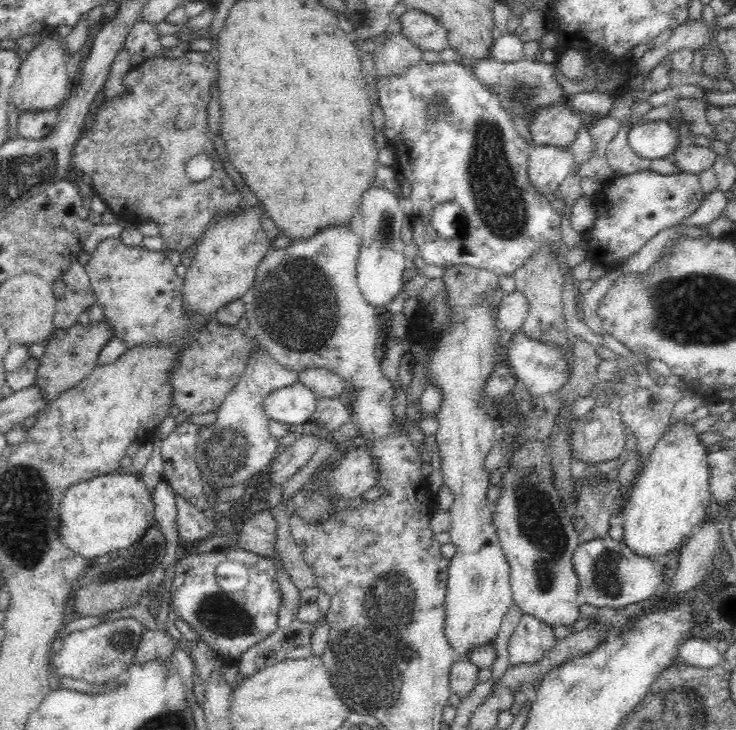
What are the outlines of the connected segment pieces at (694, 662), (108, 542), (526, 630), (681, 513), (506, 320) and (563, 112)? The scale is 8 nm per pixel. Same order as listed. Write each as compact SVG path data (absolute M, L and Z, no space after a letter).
M688 637L678 646L678 661L686 665L712 668L719 664L720 658L716 645L706 639Z
M101 473L80 484L70 486L66 490L66 496L62 498L62 508L59 513L59 535L62 544L89 562L104 554L115 555L120 548L128 548L154 524L155 520L152 495L144 481L132 473Z
M522 613L508 642L509 664L534 664L556 644L556 641L552 625L530 613Z
M688 416L674 426L668 426L665 434L660 436L656 446L652 448L648 460L644 462L644 468L638 476L638 480L632 486L630 498L622 512L622 541L638 556L652 558L661 554L666 556L674 548L680 546L683 540L689 538L693 529L703 520L706 508L713 501L713 494L709 489L709 468L706 462L710 452L705 445L700 443L698 434L694 430L695 421Z
M518 290L511 294L505 294L497 310L497 321L506 338L521 331L529 310L530 304Z
M569 103L542 107L527 124L535 145L571 148L576 132L586 126L586 116L574 111Z

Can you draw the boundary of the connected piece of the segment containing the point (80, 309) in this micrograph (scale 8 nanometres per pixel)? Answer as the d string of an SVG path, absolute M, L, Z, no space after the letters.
M66 288L64 297L56 304L56 313L53 319L55 329L68 330L78 324L79 316L96 305L94 291L89 288L82 293L74 293Z

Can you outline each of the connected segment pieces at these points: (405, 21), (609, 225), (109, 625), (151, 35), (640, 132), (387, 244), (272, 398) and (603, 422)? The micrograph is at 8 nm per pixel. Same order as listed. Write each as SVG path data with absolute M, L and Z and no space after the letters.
M408 8L398 20L401 32L423 51L434 50L440 53L449 47L446 29L431 14Z
M644 169L614 176L596 198L596 220L587 236L598 240L600 262L624 263L660 230L674 226L692 214L704 197L698 174L694 173L664 174Z
M133 617L120 618L70 633L62 640L61 645L51 652L50 660L55 666L56 674L85 680L94 686L118 680L134 661L145 629L142 622Z
M137 21L128 33L123 46L130 55L139 54L144 59L156 58L163 55L162 39L154 23Z
M649 121L632 127L627 134L632 151L638 156L649 159L661 159L671 156L679 145L678 130L674 130L668 121Z
M384 186L370 187L361 196L361 204L358 210L359 217L355 218L353 230L361 237L361 245L359 248L359 255L357 258L357 284L361 291L364 300L368 301L372 307L386 306L397 295L403 292L405 282L403 280L404 272L404 247L406 244L402 241L400 230L403 224L409 221L408 216L400 205L398 205L399 198Z
M300 381L266 396L263 411L270 420L288 425L304 425L317 407L317 398Z
M595 405L583 418L576 421L570 435L572 460L597 464L614 460L624 453L623 448L628 436L617 406Z

